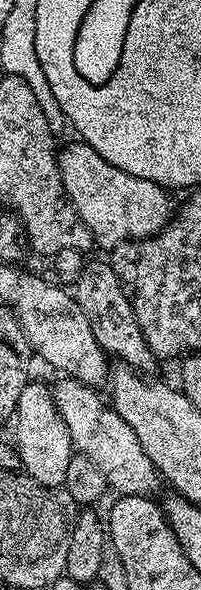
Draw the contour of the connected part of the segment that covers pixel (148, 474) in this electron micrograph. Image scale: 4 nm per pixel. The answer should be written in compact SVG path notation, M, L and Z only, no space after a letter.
M69 376L59 377L58 383L53 383L52 393L54 403L64 420L64 428L68 428L68 436L72 440L75 451L90 458L92 464L103 474L107 487L115 495L144 494L153 495L154 489L160 483L158 469L148 460L140 440L136 440L136 432L124 424L124 420L114 411L113 405L102 398L97 389L86 386Z

